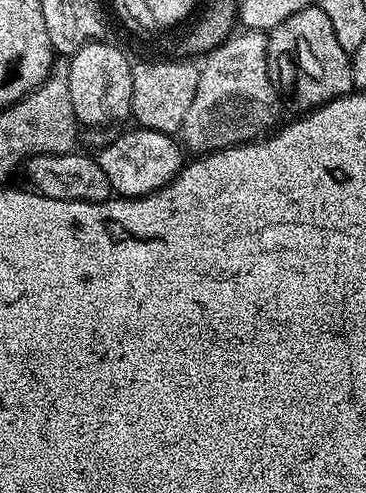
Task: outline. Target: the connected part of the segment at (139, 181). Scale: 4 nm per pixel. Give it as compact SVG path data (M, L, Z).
M133 129L127 134L119 133L111 140L110 146L102 148L96 154L100 168L104 168L104 176L108 176L111 191L123 198L143 198L145 194L164 188L178 177L184 165L183 147L175 135Z

